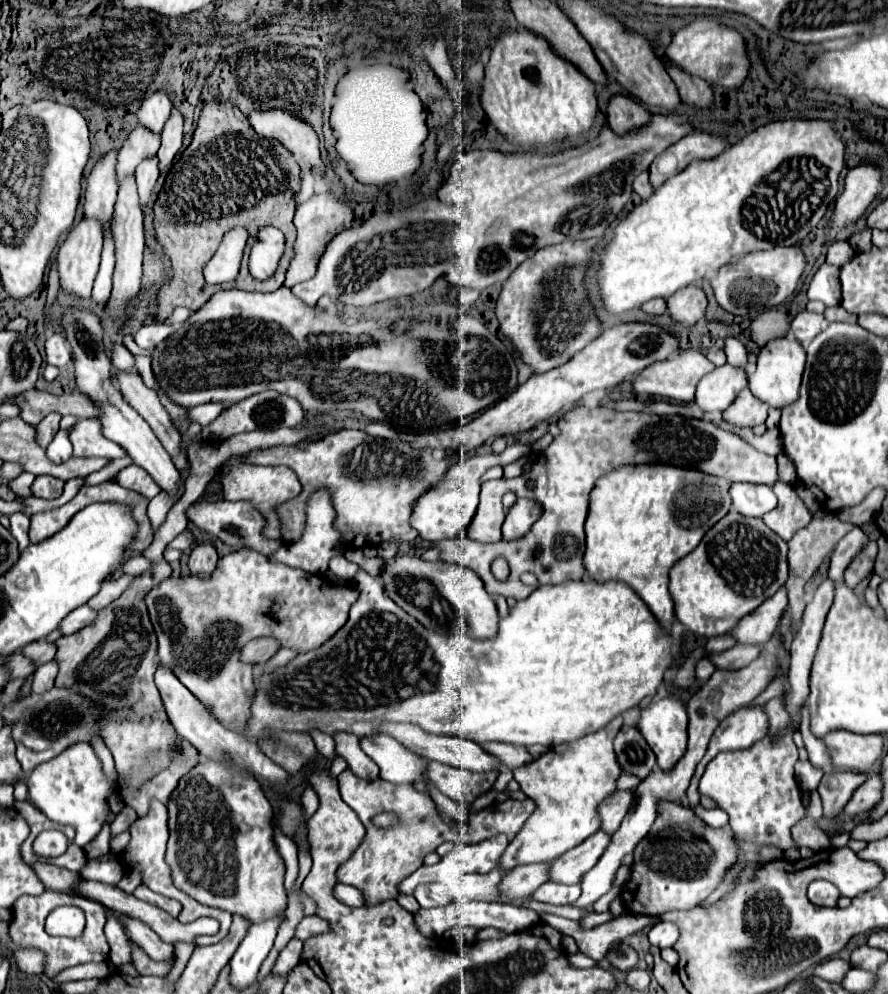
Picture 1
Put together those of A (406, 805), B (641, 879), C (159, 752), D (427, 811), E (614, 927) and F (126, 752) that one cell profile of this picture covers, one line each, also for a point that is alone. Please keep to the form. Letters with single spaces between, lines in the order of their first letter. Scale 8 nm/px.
A D
B
C F
E

